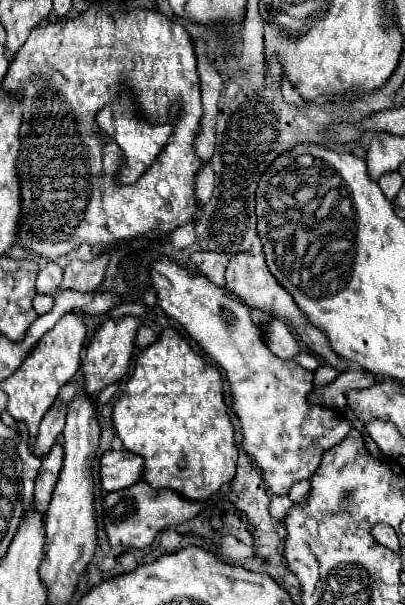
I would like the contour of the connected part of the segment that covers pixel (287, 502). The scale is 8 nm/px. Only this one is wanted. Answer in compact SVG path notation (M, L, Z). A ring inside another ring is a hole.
M275 495L275 497L271 497L271 507L269 507L269 511L271 511L271 515L273 515L275 519L283 521L283 519L285 519L285 513L289 511L291 505L293 505L293 501L291 501L287 495Z

